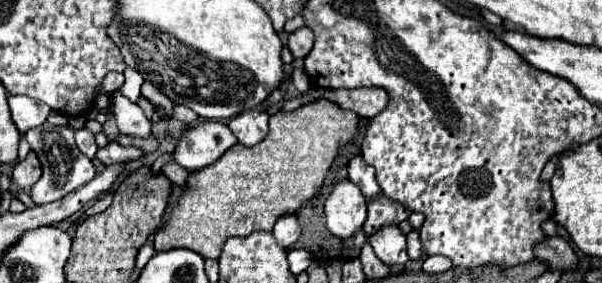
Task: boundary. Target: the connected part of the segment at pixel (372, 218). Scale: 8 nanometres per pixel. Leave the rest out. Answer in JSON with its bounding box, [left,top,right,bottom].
[363,196,413,234]

